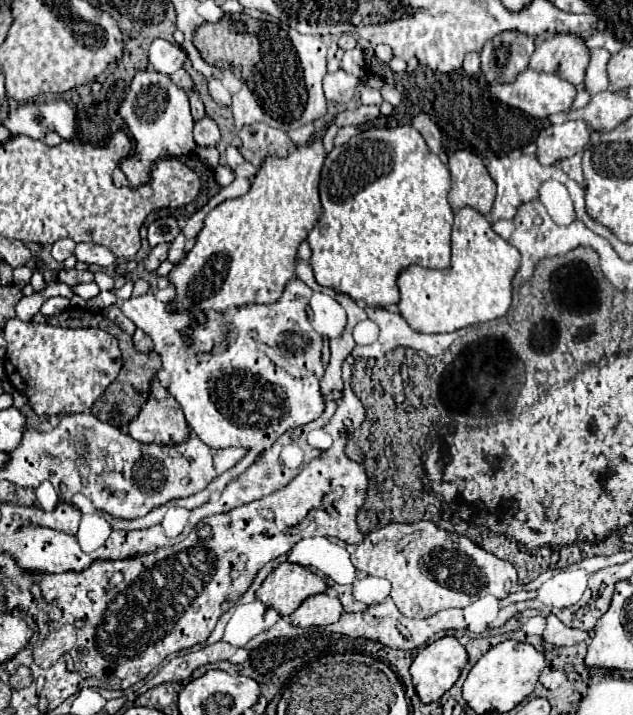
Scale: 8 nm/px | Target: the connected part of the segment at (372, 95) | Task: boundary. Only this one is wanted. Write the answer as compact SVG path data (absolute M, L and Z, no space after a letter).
M371 87L361 89L361 101L363 101L363 105L381 105L383 103L381 93L377 89L371 89Z

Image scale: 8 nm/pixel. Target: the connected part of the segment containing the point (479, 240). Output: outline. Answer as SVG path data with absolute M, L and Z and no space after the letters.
M463 207L454 216L449 269L435 271L419 265L405 269L399 275L399 311L415 331L423 333L449 333L499 319L511 307L513 277L519 263L519 251L509 241L501 239L479 211Z

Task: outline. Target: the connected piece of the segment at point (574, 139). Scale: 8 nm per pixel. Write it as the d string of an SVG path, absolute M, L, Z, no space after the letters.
M583 121L549 125L537 135L537 159L541 165L553 165L579 153L589 141L591 129Z

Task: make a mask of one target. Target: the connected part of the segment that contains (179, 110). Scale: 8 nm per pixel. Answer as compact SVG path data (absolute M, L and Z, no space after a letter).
M149 69L139 71L131 81L119 115L135 139L135 161L141 165L151 165L161 157L181 157L197 147L193 141L193 117L187 93L173 85L167 75Z

